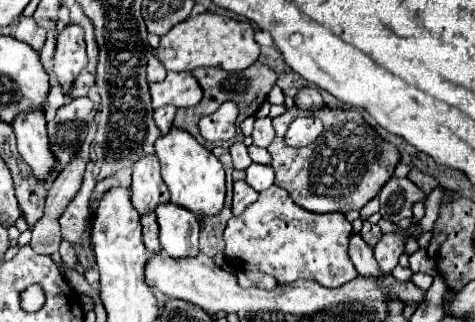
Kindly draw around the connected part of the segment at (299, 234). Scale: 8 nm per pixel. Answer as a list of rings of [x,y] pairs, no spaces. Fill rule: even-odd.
[[[278,185],[262,191],[258,201],[248,205],[240,217],[230,217],[224,229],[226,255],[234,255],[232,263],[242,271],[262,271],[274,275],[278,283],[292,283],[296,279],[312,279],[324,287],[340,287],[358,277],[356,267],[348,259],[348,239],[352,233],[350,221],[342,213],[312,213],[292,203],[288,191]]]

